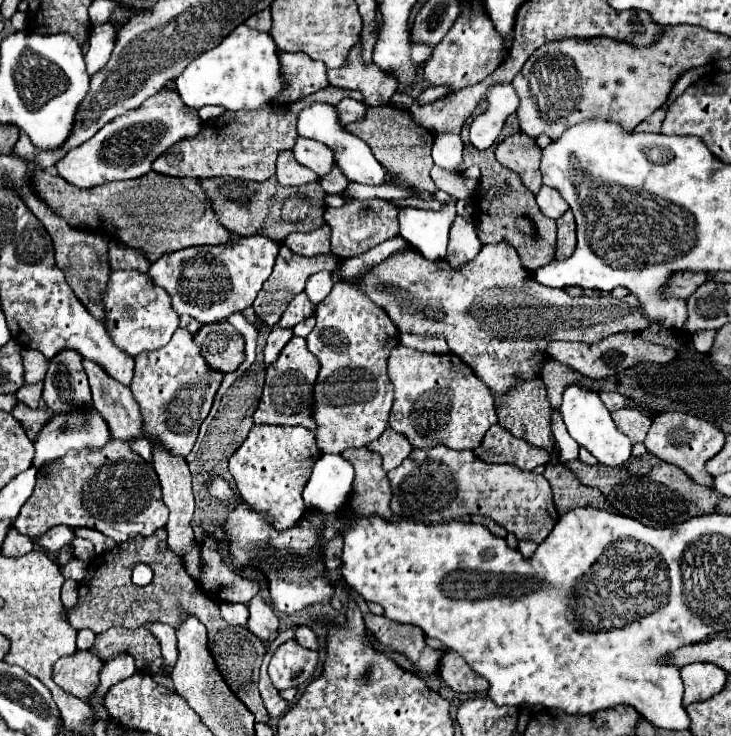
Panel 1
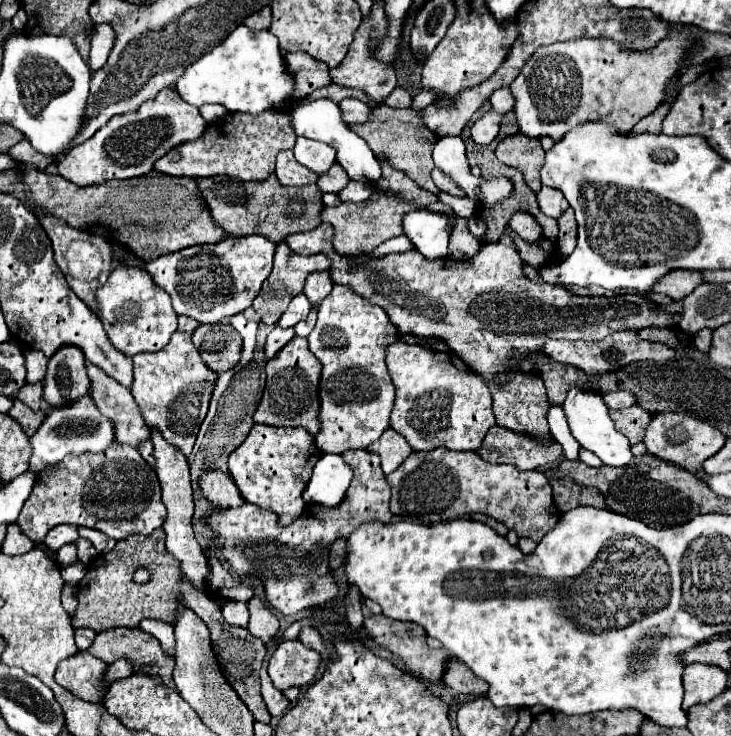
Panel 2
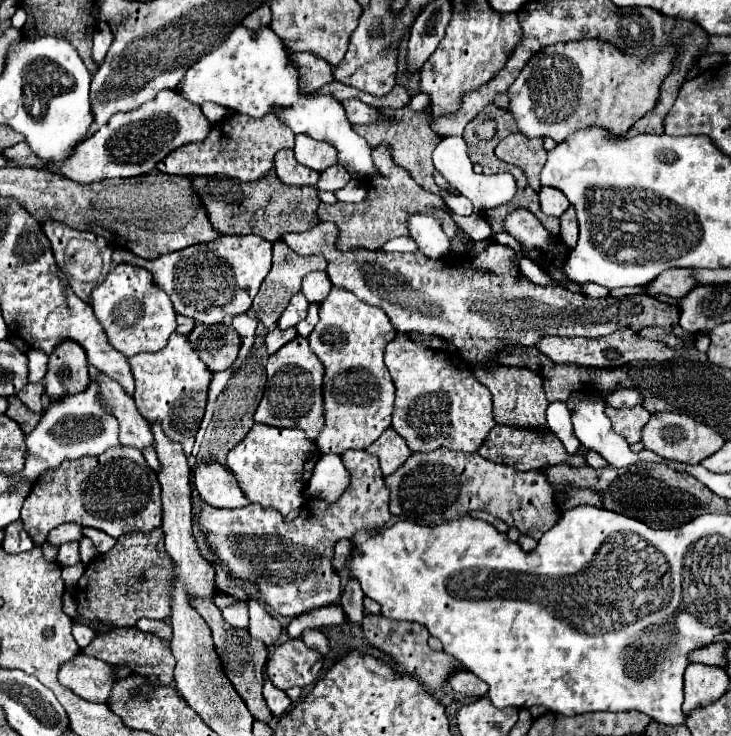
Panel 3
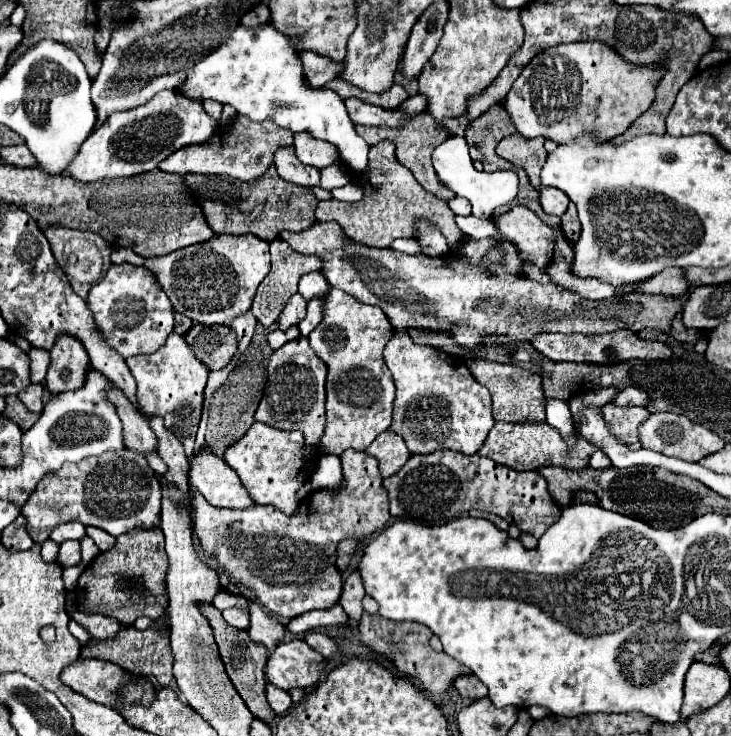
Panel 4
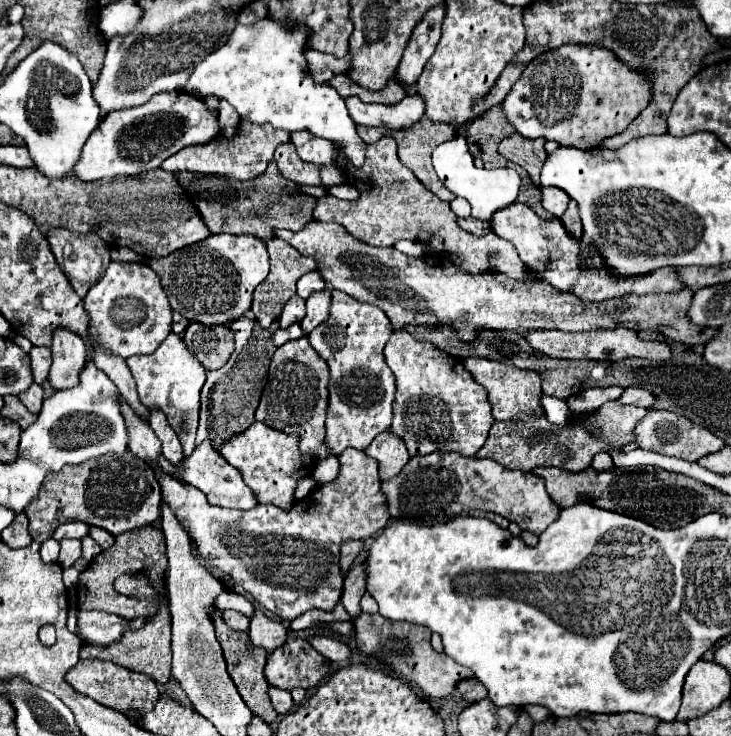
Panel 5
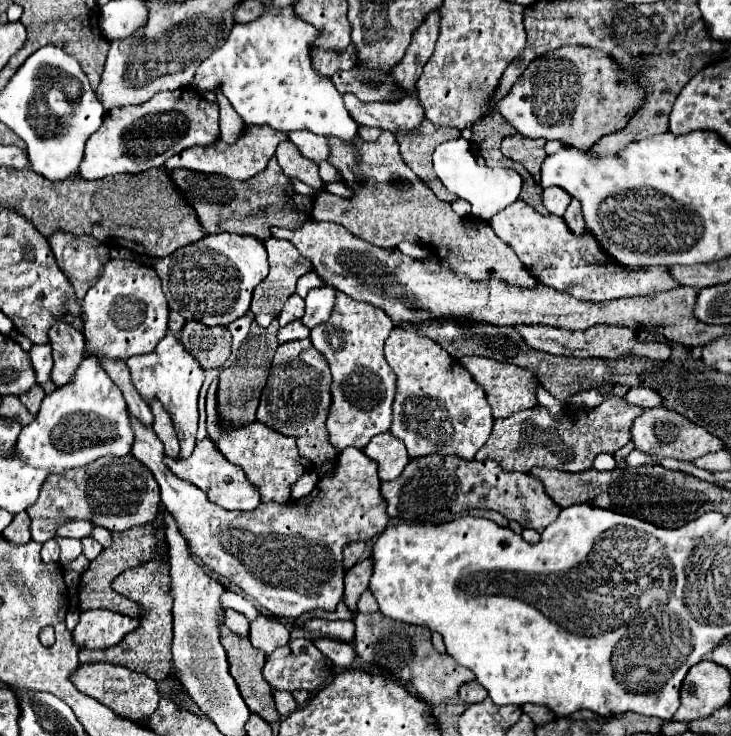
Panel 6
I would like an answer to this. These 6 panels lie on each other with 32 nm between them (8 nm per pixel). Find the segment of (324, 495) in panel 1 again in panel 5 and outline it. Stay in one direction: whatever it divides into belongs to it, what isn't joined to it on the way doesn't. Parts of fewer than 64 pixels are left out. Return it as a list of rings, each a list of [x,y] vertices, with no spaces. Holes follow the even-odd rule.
[[[328,456],[328,458],[322,458],[314,470],[314,480],[316,480],[316,486],[322,486],[322,484],[328,484],[328,482],[334,482],[340,474],[340,462],[336,456]]]

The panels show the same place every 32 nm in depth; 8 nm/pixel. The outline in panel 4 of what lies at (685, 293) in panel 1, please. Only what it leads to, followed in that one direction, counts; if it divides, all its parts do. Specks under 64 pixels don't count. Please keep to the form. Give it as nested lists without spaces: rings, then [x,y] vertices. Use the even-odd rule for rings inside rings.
[[[666,268],[664,272],[656,274],[652,280],[646,280],[644,284],[638,284],[634,288],[646,294],[664,294],[678,298],[690,290],[690,282],[686,280],[684,268]]]

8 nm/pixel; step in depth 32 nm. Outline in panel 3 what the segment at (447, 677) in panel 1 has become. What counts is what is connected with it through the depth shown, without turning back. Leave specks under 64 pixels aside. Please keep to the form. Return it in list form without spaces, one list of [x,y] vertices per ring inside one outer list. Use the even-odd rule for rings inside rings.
[[[458,668],[454,670],[450,676],[448,676],[448,684],[464,694],[464,696],[474,696],[474,698],[480,698],[480,696],[486,696],[488,692],[488,684],[484,684],[478,676],[474,676],[472,672],[468,672],[466,668]]]

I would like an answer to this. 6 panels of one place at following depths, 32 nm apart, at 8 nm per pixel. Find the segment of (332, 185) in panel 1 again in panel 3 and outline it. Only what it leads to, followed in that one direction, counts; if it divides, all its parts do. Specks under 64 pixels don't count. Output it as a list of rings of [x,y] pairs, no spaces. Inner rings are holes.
[[[334,164],[320,174],[320,180],[318,180],[316,186],[318,186],[318,190],[334,192],[334,190],[344,188],[348,182],[350,182],[348,172],[344,172],[344,168],[340,168],[340,164]]]

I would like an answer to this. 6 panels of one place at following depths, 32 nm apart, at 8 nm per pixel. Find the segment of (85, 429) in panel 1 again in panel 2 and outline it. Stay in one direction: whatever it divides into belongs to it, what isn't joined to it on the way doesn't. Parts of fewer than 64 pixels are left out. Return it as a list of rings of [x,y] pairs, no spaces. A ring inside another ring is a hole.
[[[92,396],[80,398],[80,400],[76,400],[76,402],[72,402],[72,404],[64,406],[64,408],[54,408],[46,416],[46,420],[38,428],[38,432],[30,438],[30,444],[34,448],[34,454],[32,454],[32,460],[30,460],[30,470],[34,474],[38,474],[46,466],[58,464],[68,454],[102,452],[112,442],[114,442],[112,422],[98,412]]]

